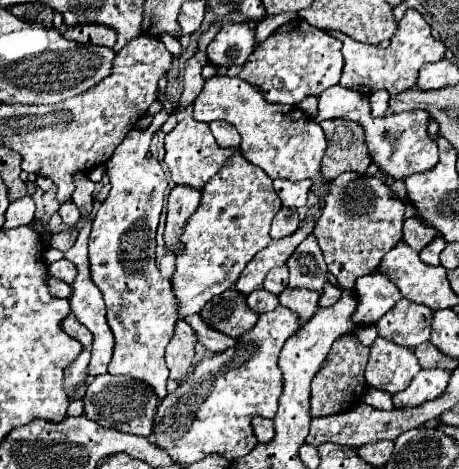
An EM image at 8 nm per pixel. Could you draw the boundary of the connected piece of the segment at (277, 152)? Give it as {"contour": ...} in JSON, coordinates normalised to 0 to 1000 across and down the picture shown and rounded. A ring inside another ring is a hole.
{"contour":[[[460,164],[420,220],[420,254],[460,262],[495,258],[516,271],[525,288],[525,326],[542,348],[569,356],[595,382],[682,382],[695,369],[708,326],[708,288],[695,262],[669,249],[643,224],[582,220],[560,186],[521,164]]]}

